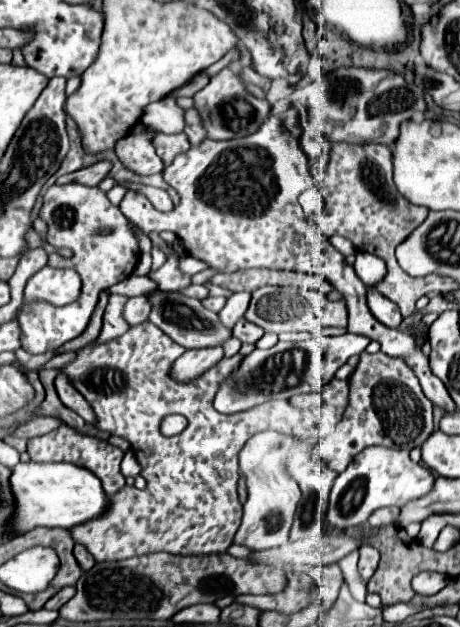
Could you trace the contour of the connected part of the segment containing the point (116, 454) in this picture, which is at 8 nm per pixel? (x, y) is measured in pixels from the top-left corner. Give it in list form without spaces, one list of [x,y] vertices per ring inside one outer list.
[[[66,424],[50,434],[28,440],[28,454],[32,456],[34,462],[70,462],[70,464],[82,466],[82,468],[94,472],[106,486],[116,486],[116,492],[126,486],[126,480],[120,472],[120,462],[124,458],[124,452],[116,446],[110,446],[106,440],[98,440],[94,436],[80,434]]]

